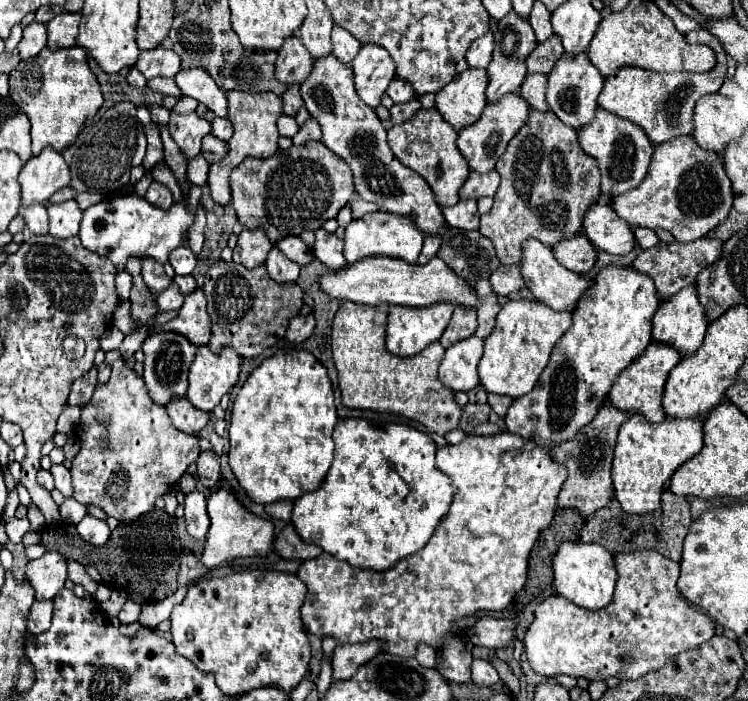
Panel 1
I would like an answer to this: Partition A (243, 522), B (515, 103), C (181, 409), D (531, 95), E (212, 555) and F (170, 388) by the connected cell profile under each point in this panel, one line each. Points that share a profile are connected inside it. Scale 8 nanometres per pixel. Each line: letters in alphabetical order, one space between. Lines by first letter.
A E
B
C
D
F

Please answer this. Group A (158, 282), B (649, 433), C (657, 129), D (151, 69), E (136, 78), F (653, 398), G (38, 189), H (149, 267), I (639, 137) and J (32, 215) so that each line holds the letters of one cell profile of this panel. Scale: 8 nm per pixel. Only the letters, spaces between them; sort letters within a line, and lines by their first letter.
A H
B
C
D
E
F
G
I
J

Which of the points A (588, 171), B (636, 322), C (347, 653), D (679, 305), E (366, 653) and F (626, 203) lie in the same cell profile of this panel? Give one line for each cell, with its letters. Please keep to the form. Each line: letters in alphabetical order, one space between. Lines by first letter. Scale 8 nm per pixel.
A
B
C E
D
F

